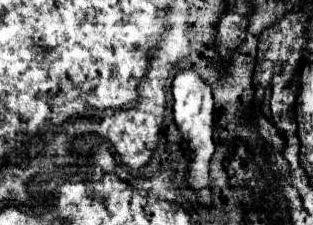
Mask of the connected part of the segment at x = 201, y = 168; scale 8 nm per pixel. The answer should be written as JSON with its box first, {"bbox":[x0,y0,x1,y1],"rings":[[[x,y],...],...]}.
{"bbox":[172,69,214,203],"rings":[[[184,69],[174,77],[172,83],[172,95],[174,95],[174,121],[178,129],[182,131],[184,139],[190,143],[192,153],[192,163],[190,163],[190,175],[188,183],[192,189],[198,191],[198,201],[200,203],[212,203],[212,197],[208,193],[208,163],[214,153],[214,141],[212,141],[212,113],[214,113],[214,99],[212,99],[212,89],[210,85],[200,77],[196,69]]]}

